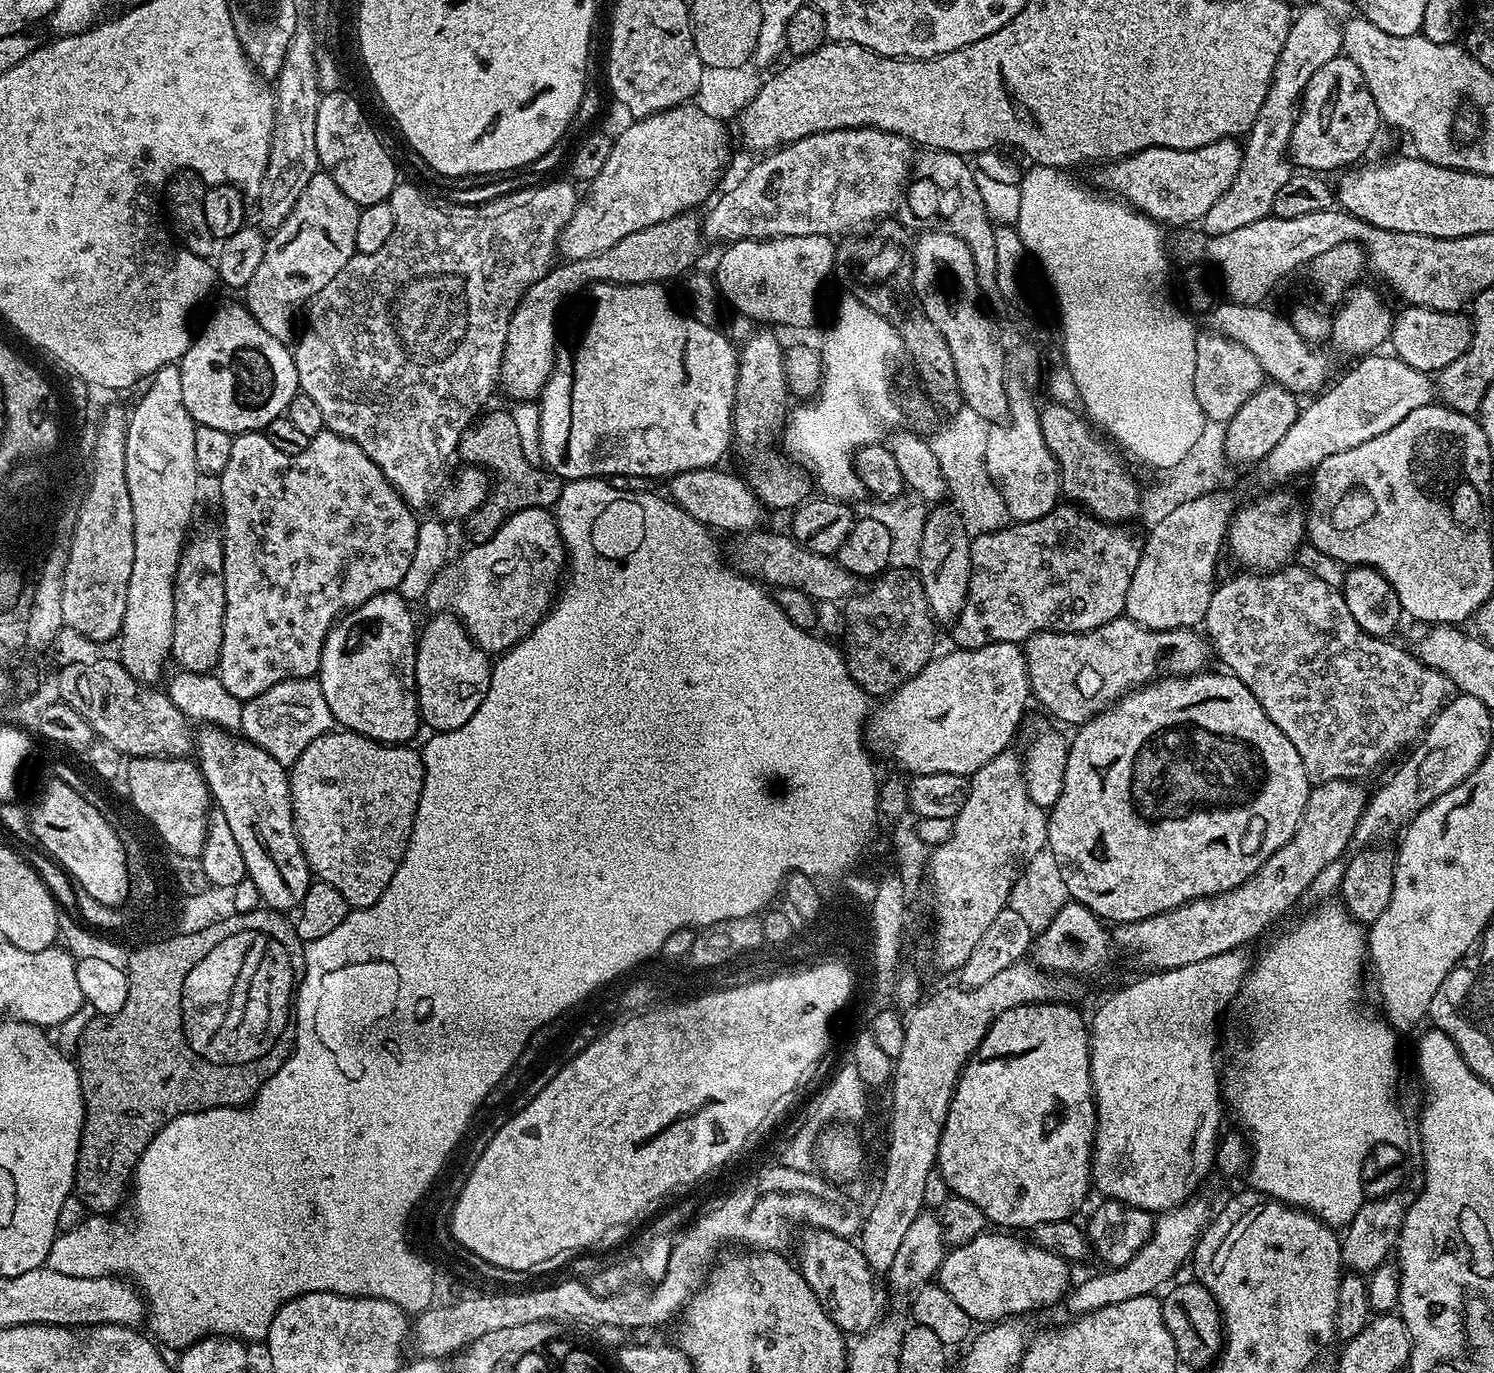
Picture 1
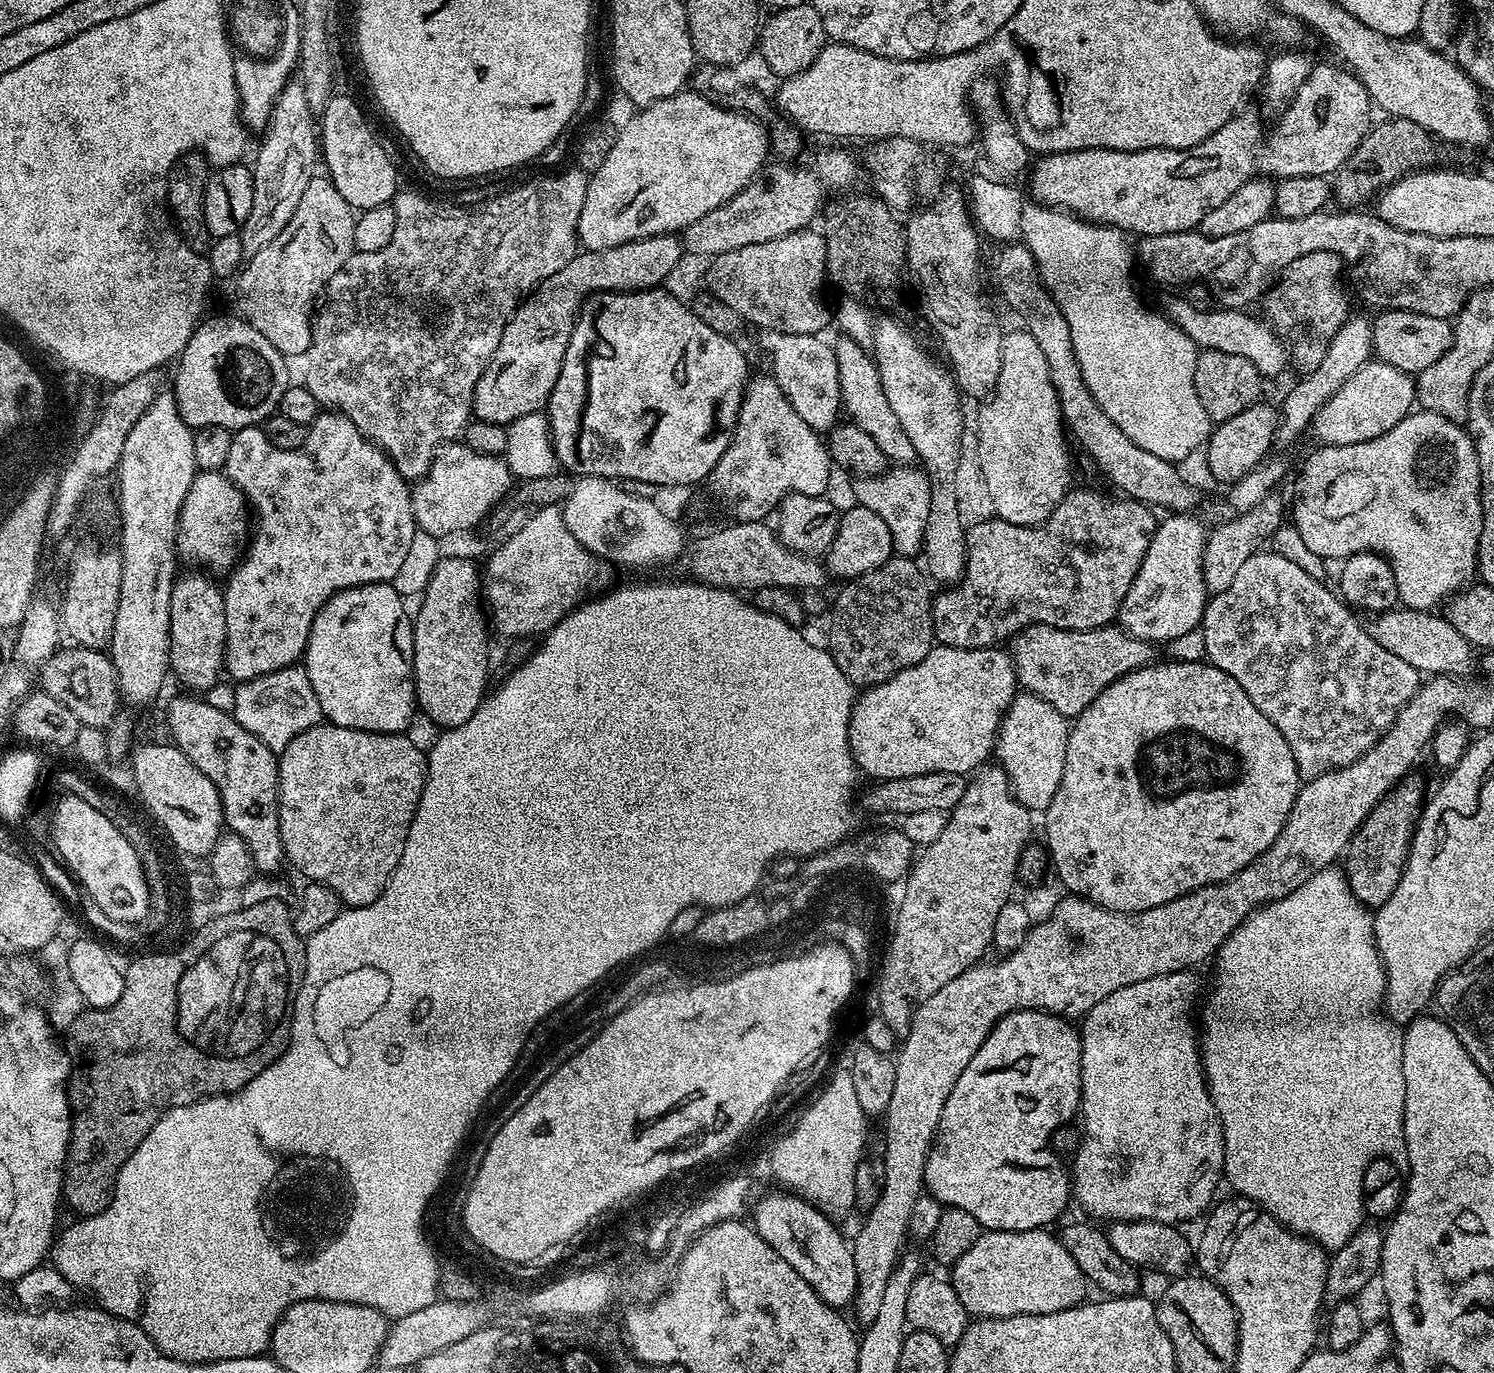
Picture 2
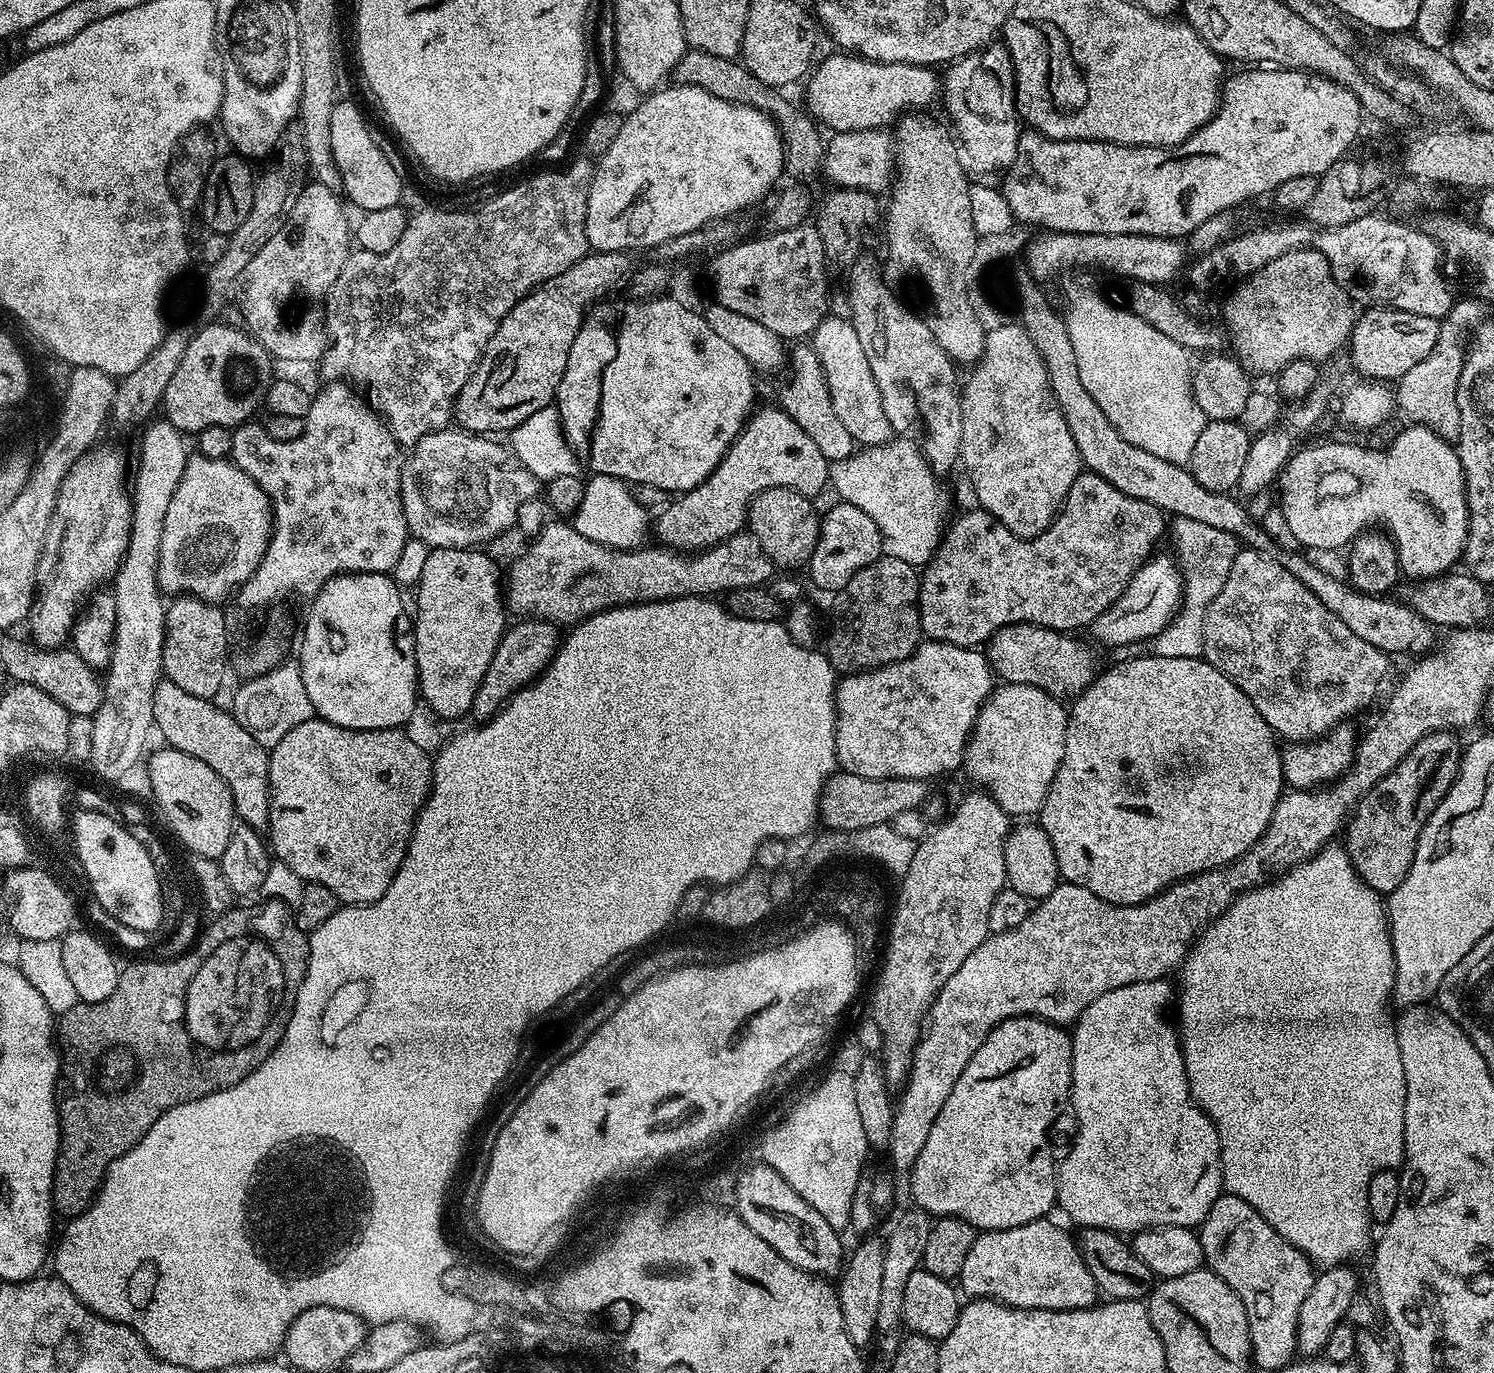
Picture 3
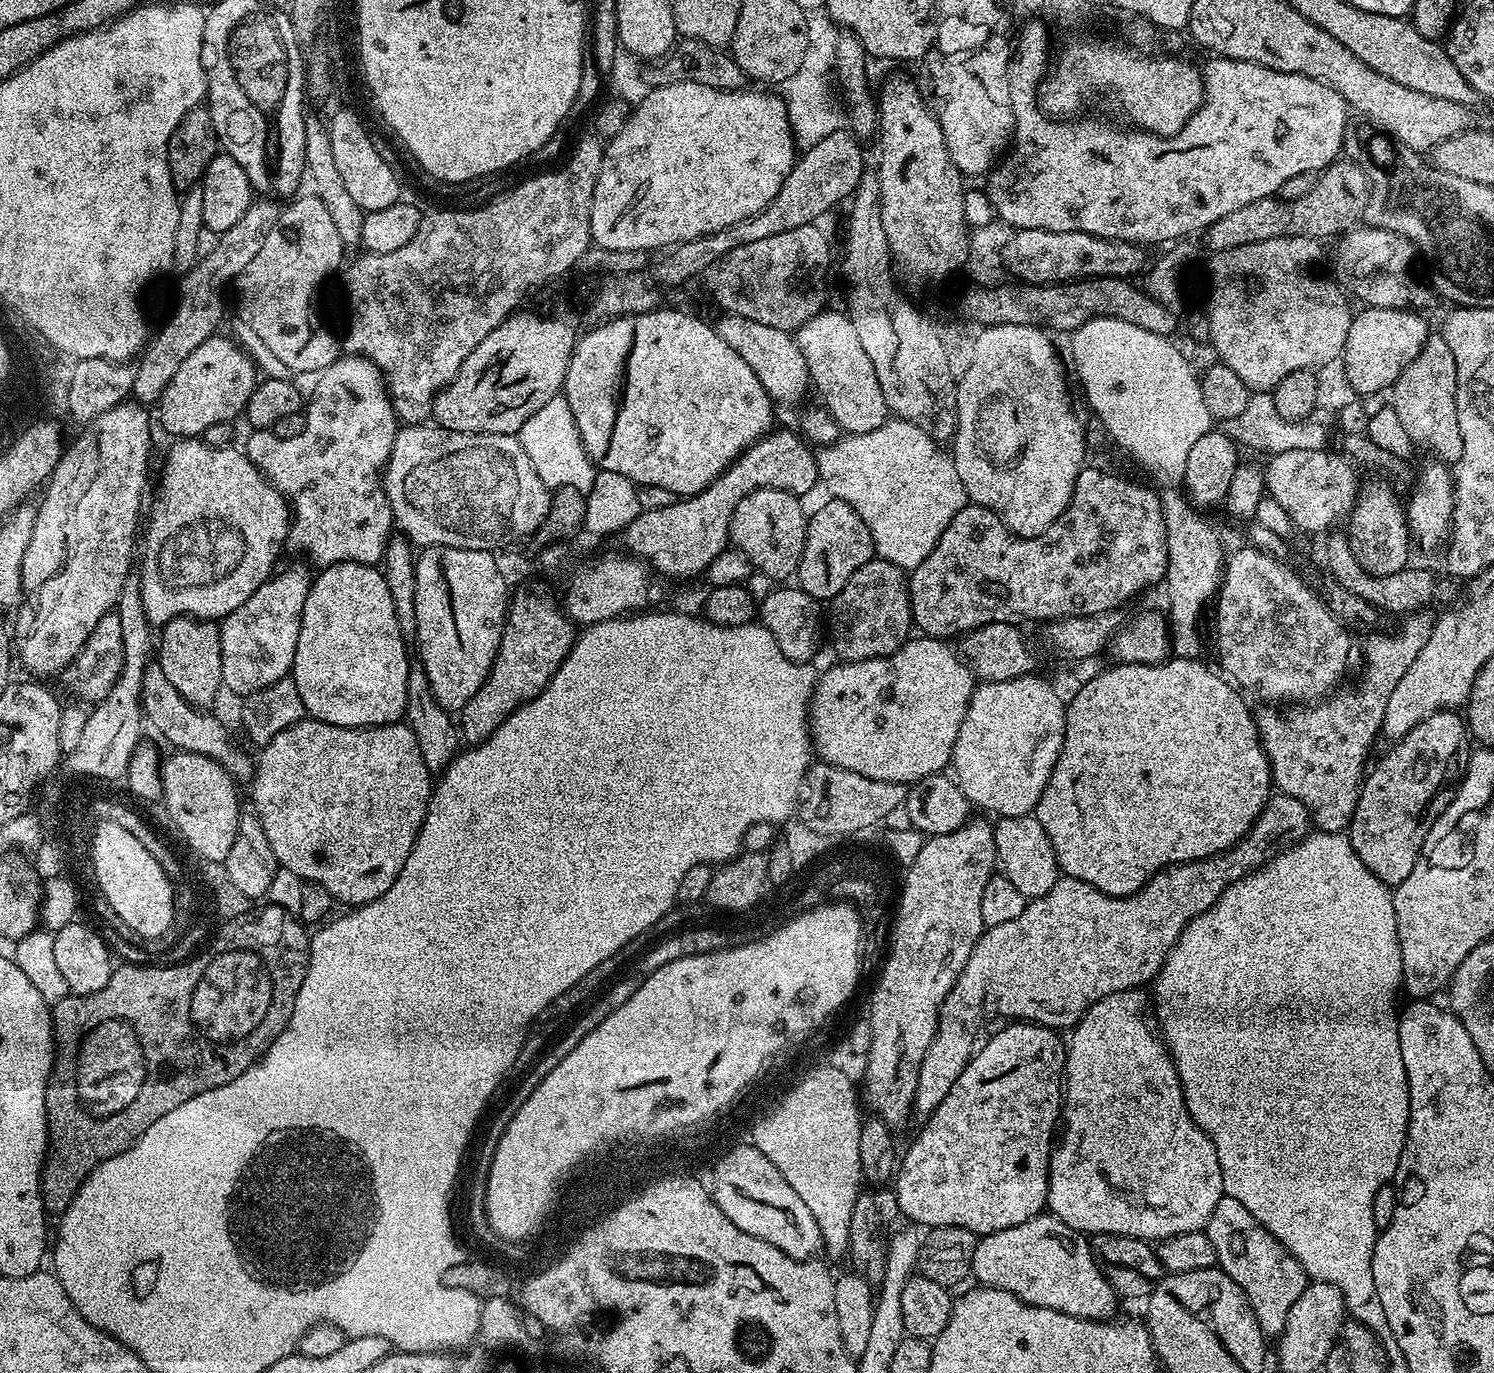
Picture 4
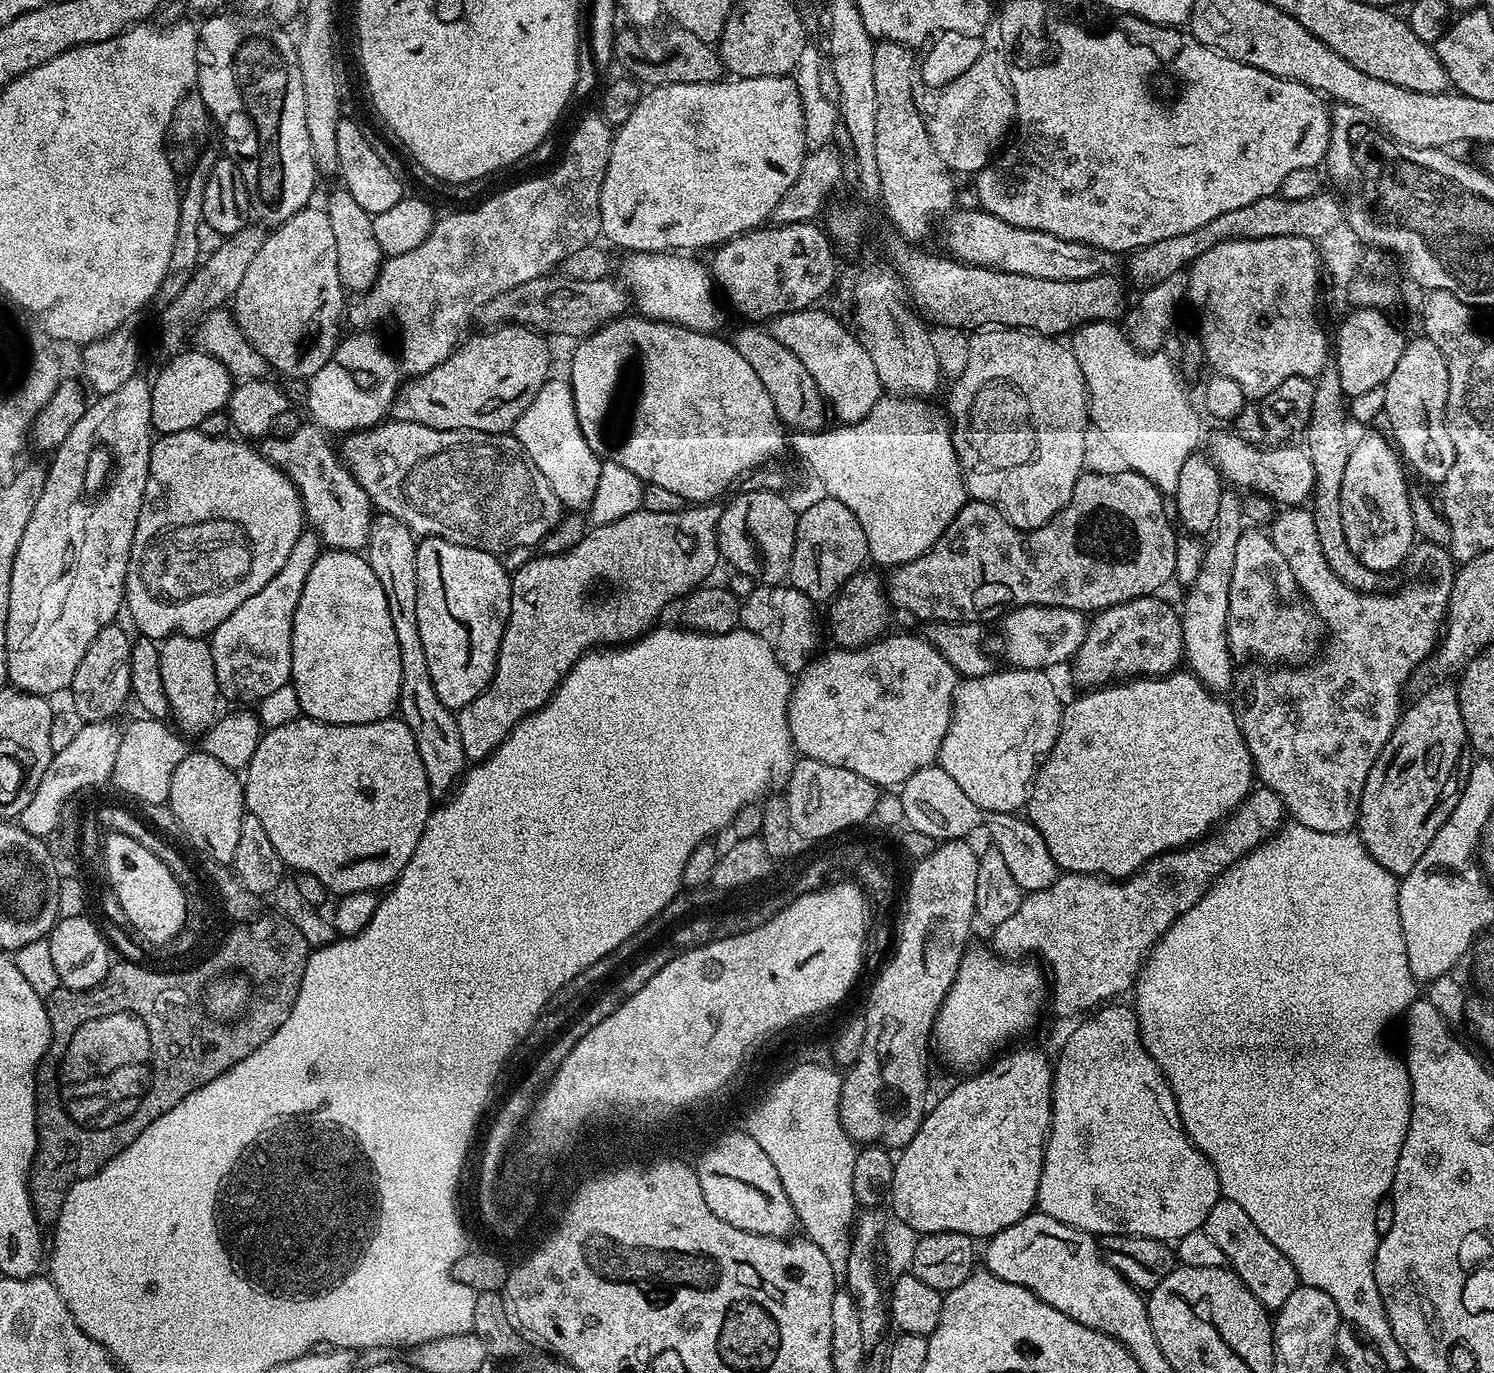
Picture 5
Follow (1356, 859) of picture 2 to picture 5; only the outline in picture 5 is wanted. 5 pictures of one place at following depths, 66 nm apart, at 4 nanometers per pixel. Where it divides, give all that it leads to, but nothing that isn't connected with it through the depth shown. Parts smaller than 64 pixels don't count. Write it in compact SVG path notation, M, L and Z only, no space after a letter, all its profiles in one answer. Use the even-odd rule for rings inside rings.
M1455 683L1436 684L1403 709L1382 754L1370 766L1356 819L1355 831L1378 866L1398 878L1414 870L1426 846L1434 842L1434 834L1458 806L1462 781L1473 763Z

